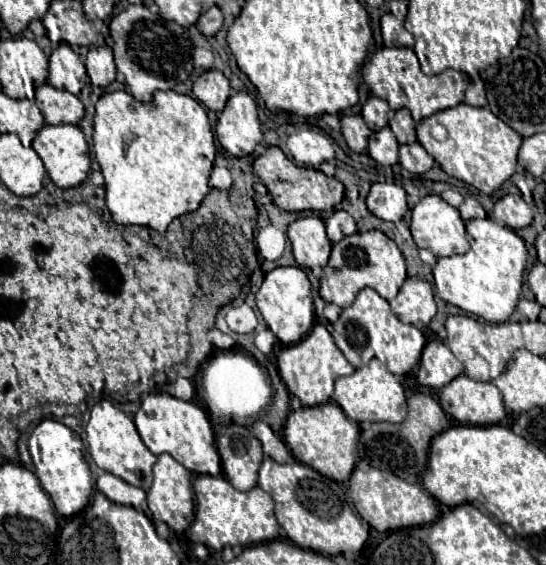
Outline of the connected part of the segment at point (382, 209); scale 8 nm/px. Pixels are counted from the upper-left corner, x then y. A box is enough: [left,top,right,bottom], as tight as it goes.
[367,184,407,222]

